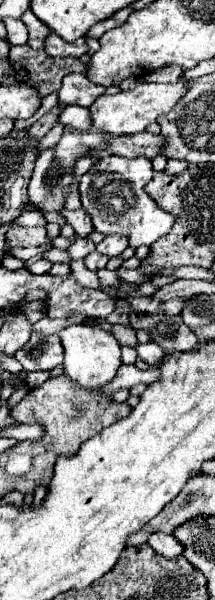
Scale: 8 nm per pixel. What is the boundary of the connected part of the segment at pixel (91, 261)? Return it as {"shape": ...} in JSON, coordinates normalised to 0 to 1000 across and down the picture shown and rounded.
{"shape":[[[447,417],[391,430],[391,437],[400,437],[400,447],[409,447],[409,450],[428,450],[428,453],[456,453],[465,447],[484,447],[502,433],[512,433],[502,427],[484,427],[484,423],[447,420]]]}

